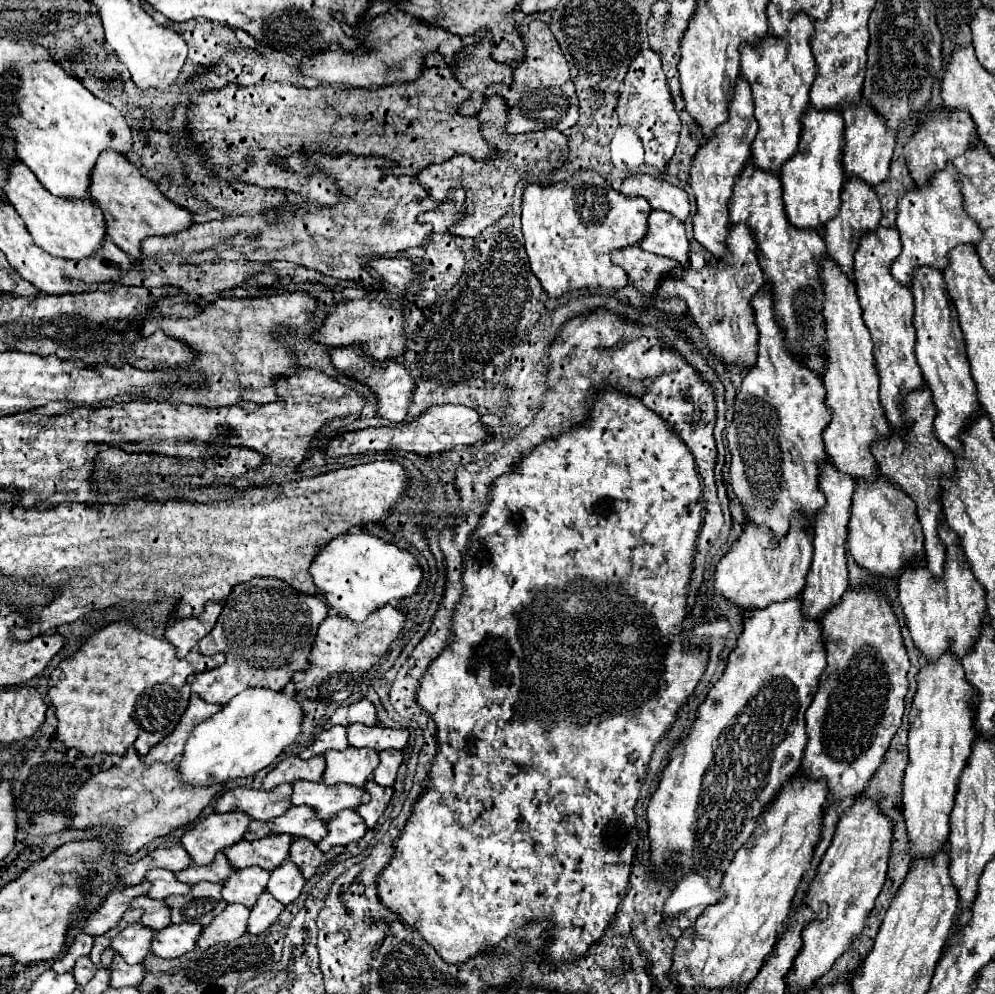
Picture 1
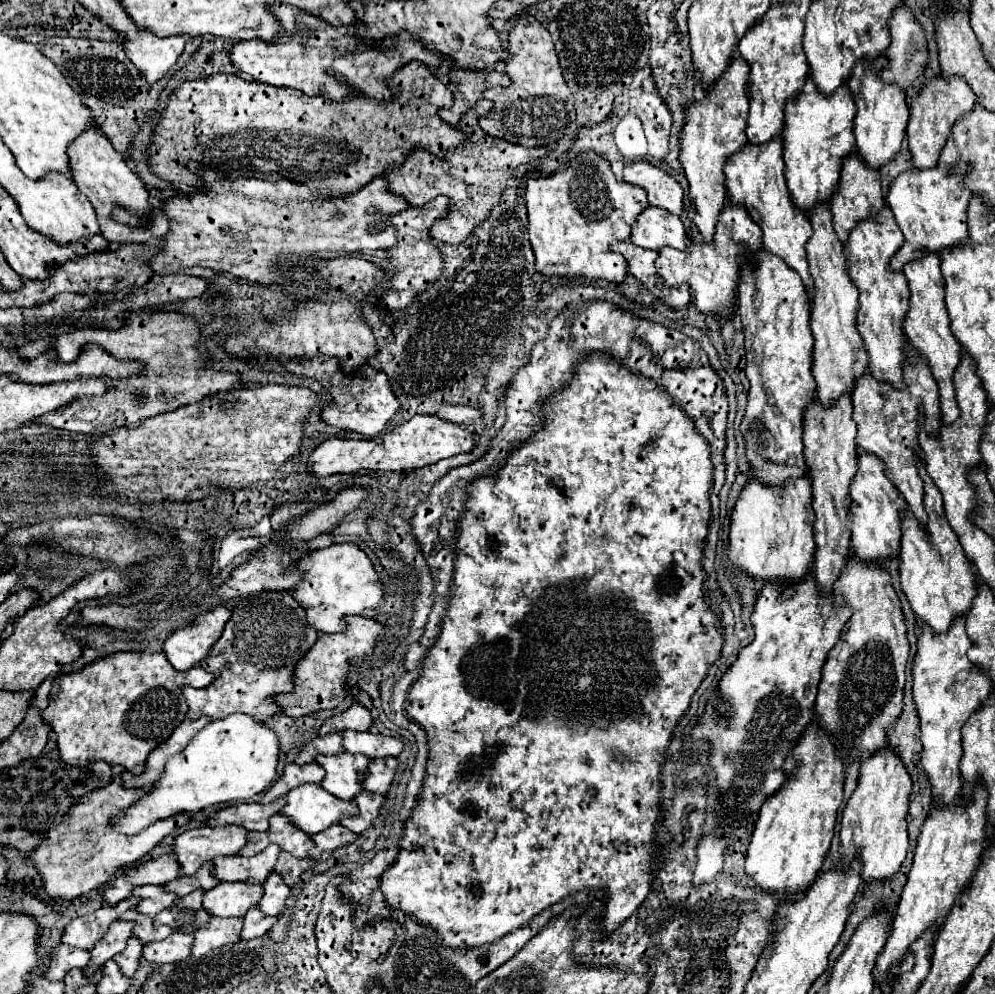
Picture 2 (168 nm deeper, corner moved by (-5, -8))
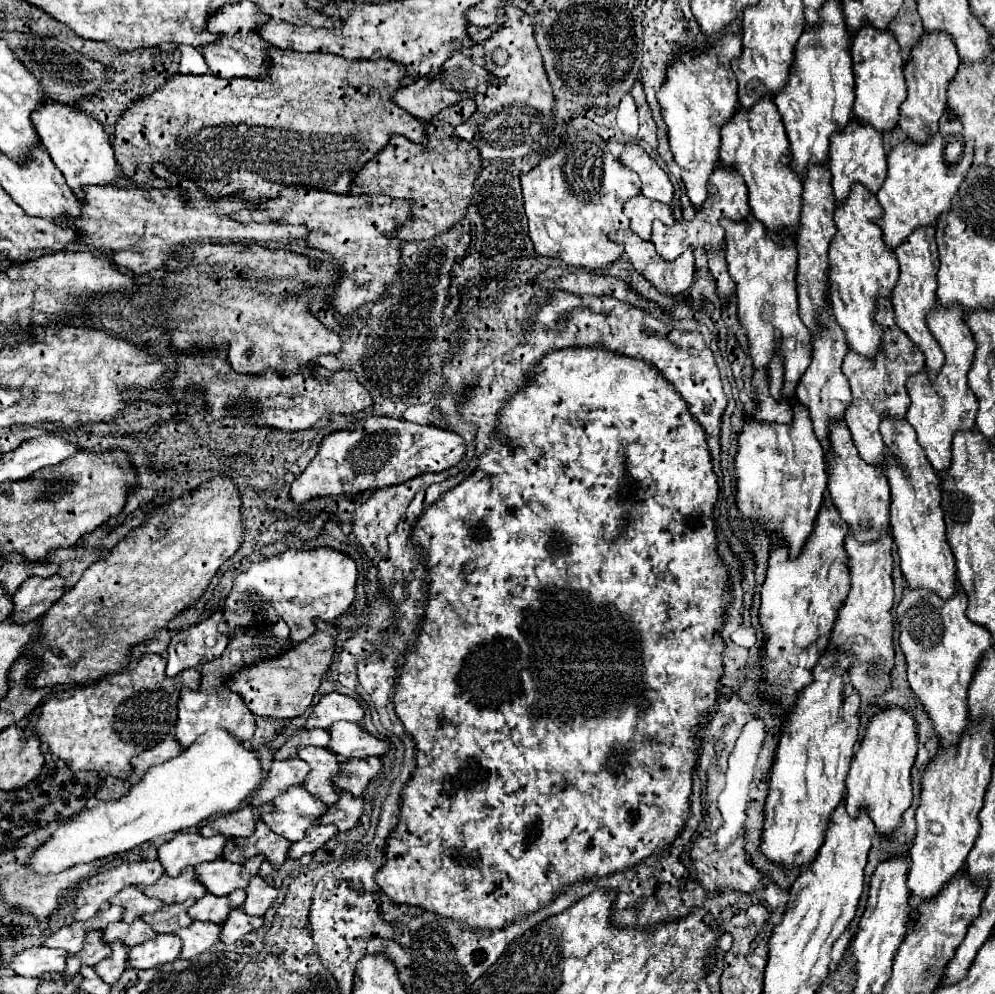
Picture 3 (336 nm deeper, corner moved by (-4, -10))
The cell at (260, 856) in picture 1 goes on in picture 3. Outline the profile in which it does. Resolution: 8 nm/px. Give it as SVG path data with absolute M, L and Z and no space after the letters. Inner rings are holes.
M254 856L242 864L218 858L212 862L198 864L196 876L206 886L208 892L212 892L214 896L226 896L236 888L248 888L252 876L258 874L262 862L264 856Z

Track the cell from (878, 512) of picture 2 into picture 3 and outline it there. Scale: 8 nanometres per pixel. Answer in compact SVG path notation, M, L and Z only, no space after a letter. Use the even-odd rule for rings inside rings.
M844 422L832 424L832 454L828 454L828 490L834 506L838 508L842 520L848 524L850 534L860 542L872 542L882 536L882 532L890 530L890 486L886 474L878 466L866 464L850 436L850 430Z

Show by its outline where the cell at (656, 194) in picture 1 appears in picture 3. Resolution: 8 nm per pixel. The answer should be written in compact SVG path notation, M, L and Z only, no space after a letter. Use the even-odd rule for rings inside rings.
M626 144L620 156L620 162L640 176L642 194L646 198L658 200L662 204L672 204L672 198L674 198L672 182L668 180L666 172L640 146Z

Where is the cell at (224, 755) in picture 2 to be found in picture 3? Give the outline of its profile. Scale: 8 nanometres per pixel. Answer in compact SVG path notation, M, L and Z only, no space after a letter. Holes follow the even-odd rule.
M212 728L204 732L194 744L190 744L186 750L182 750L180 756L152 766L142 780L138 780L130 792L114 802L94 802L88 808L84 808L80 814L72 816L66 826L60 826L32 856L30 866L38 874L52 874L60 872L68 866L82 864L82 862L92 862L98 858L108 858L116 856L122 852L128 852L148 840L160 838L162 834L168 832L178 832L186 830L190 826L200 824L202 820L210 816L220 816L234 812L242 806L242 802L252 796L252 792L260 786L262 782L262 764L254 748L248 746L248 742L238 740L230 732L224 732L222 728Z

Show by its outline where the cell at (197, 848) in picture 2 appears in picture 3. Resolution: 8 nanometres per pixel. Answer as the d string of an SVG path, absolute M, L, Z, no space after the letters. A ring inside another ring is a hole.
M182 832L158 848L158 860L164 864L168 876L180 876L186 866L218 860L224 852L226 840L228 838L220 834L204 838L202 834Z

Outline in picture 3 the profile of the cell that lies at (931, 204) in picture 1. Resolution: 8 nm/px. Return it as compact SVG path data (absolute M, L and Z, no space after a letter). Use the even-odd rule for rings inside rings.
M946 112L940 120L940 130L932 134L926 144L904 140L888 154L888 176L876 194L880 206L884 208L884 216L878 224L884 232L888 248L898 248L916 228L936 226L938 216L952 210L952 198L972 166L972 140L962 132L960 120ZM948 144L962 144L962 154L954 162L946 158Z

